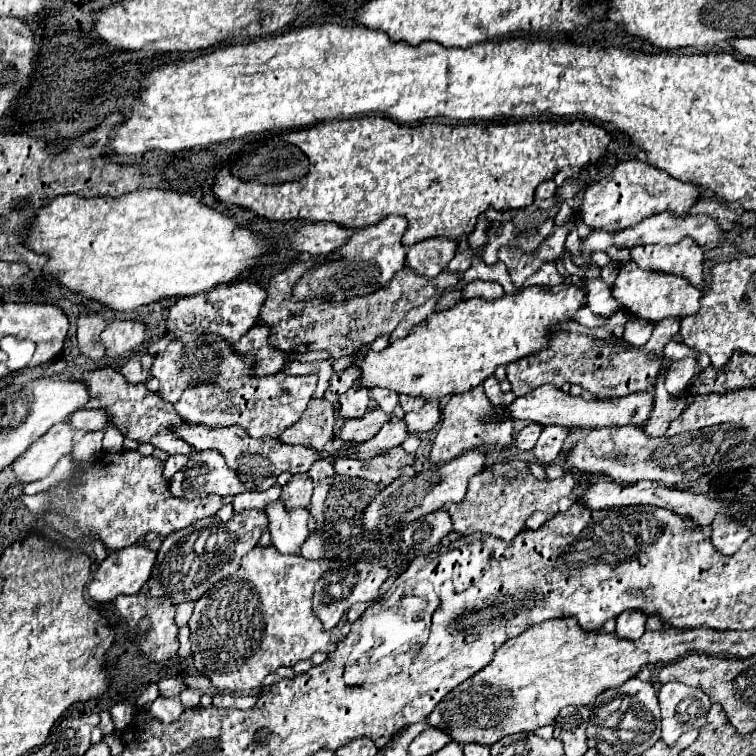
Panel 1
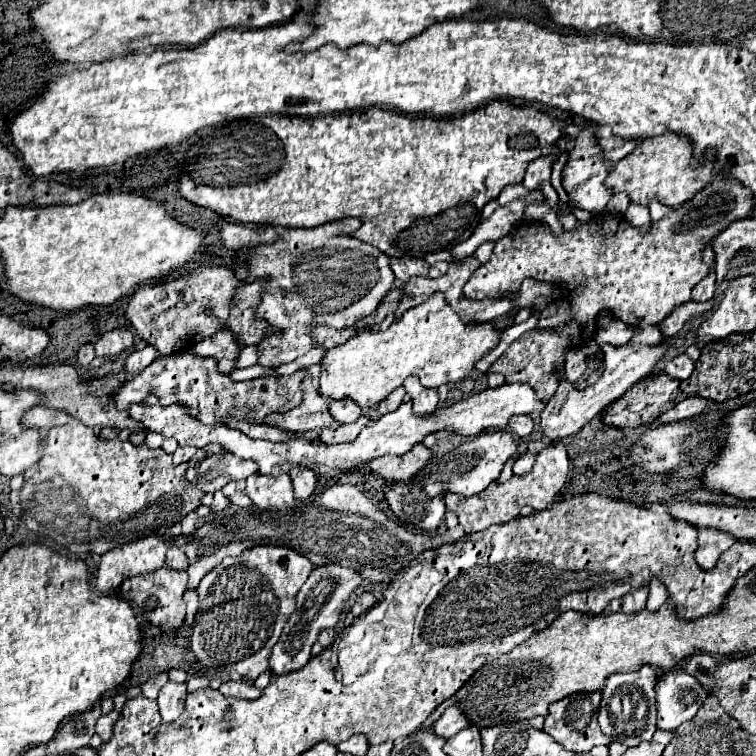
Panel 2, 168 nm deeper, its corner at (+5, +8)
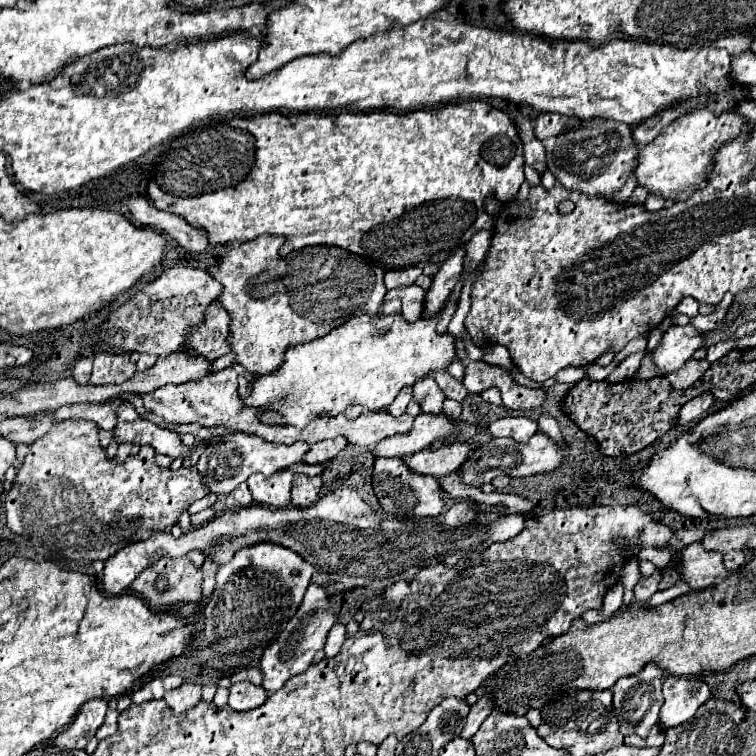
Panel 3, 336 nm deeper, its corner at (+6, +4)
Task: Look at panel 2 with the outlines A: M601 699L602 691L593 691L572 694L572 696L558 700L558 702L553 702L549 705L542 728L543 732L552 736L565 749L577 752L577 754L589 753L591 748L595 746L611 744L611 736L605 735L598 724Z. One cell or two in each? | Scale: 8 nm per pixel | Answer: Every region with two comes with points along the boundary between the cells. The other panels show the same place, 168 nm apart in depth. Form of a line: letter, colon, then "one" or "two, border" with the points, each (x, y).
A: one

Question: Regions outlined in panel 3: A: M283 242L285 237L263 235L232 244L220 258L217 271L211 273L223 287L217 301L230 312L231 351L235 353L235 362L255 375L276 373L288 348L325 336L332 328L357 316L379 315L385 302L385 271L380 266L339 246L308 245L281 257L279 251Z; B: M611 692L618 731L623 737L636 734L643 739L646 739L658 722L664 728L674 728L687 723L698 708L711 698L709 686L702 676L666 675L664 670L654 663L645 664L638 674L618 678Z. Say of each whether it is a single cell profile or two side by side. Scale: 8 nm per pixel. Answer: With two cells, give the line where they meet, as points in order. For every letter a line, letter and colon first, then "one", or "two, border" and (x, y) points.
A: one
B: two, border (666, 675), (662, 680), (661, 692), (663, 702), (658, 713), (659, 721)

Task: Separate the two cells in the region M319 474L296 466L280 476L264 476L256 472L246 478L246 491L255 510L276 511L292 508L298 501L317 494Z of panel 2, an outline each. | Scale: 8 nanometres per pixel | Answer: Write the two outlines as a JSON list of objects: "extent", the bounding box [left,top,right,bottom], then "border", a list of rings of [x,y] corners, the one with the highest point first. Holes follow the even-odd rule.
[{"extent":[288,466,319,502],"border":[[[296,466],[291,468],[288,473],[292,481],[294,498],[297,502],[308,500],[312,495],[317,494],[319,474],[314,470]]]},{"extent":[246,471,297,511],"border":[[[257,471],[246,478],[246,491],[258,511],[292,508],[297,502],[289,473],[274,477]]]}]

